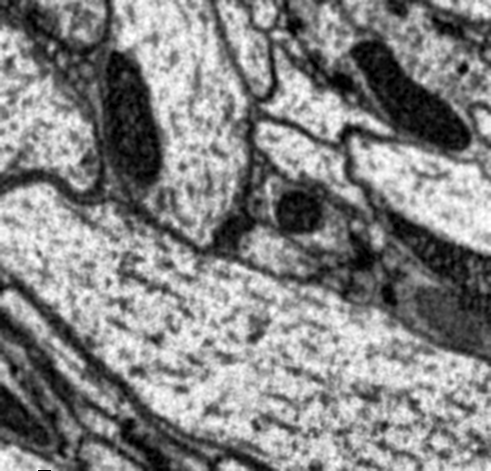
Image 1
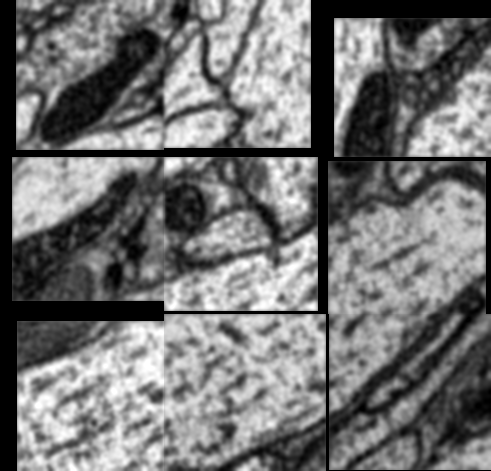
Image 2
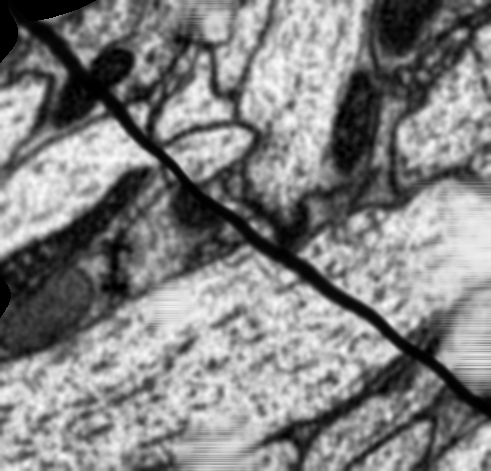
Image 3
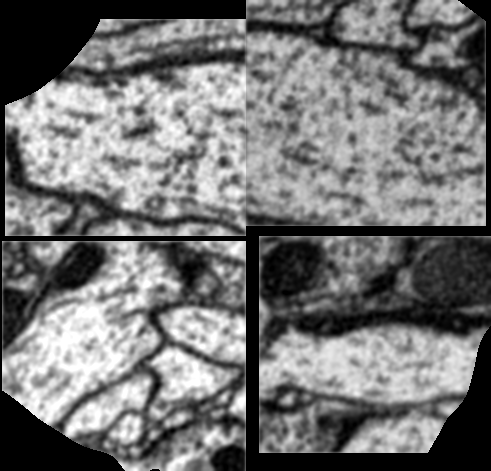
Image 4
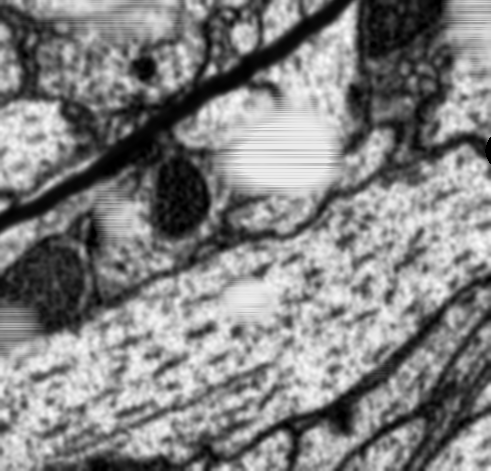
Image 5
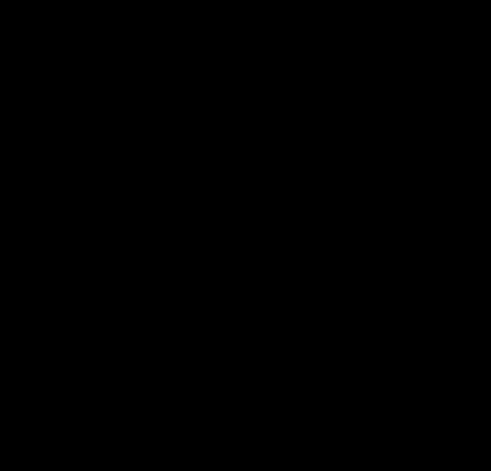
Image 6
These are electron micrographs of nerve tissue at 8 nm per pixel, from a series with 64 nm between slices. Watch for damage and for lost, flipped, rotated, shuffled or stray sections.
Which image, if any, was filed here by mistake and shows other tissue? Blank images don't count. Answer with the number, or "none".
none

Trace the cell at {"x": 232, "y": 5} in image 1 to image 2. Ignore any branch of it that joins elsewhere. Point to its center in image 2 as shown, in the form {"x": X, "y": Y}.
{"x": 224, "y": 39}

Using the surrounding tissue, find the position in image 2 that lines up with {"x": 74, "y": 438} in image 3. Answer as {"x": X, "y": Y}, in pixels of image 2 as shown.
{"x": 85, "y": 450}

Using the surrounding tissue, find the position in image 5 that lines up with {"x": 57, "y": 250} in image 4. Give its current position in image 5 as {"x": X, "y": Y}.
{"x": 385, "y": 102}

